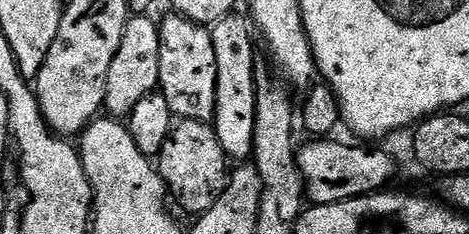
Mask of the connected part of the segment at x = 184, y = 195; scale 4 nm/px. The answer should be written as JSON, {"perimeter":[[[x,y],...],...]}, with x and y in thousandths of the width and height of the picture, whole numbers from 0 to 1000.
{"perimeter":[[[382,509],[367,538],[360,585],[335,667],[335,726],[369,850],[407,927],[422,927],[437,915],[484,803],[488,684],[471,637],[471,603],[463,603],[463,568],[448,521]]]}

